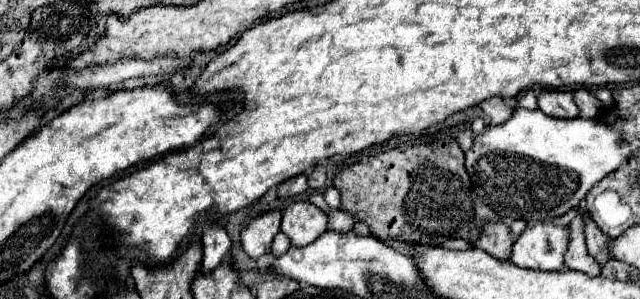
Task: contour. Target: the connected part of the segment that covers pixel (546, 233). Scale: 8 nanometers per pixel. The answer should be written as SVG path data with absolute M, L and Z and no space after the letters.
M534 225L528 227L514 243L510 261L524 269L562 271L568 245L568 227Z

